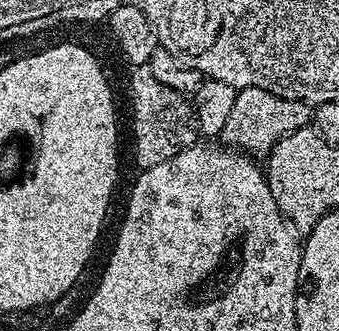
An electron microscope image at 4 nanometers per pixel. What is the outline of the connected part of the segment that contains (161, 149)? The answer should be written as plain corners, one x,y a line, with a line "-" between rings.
147,65
132,67
130,73
128,95
132,98
132,143
136,146
137,168
162,165
162,161
170,161
170,157
197,142
198,120
193,104
183,94
162,85

